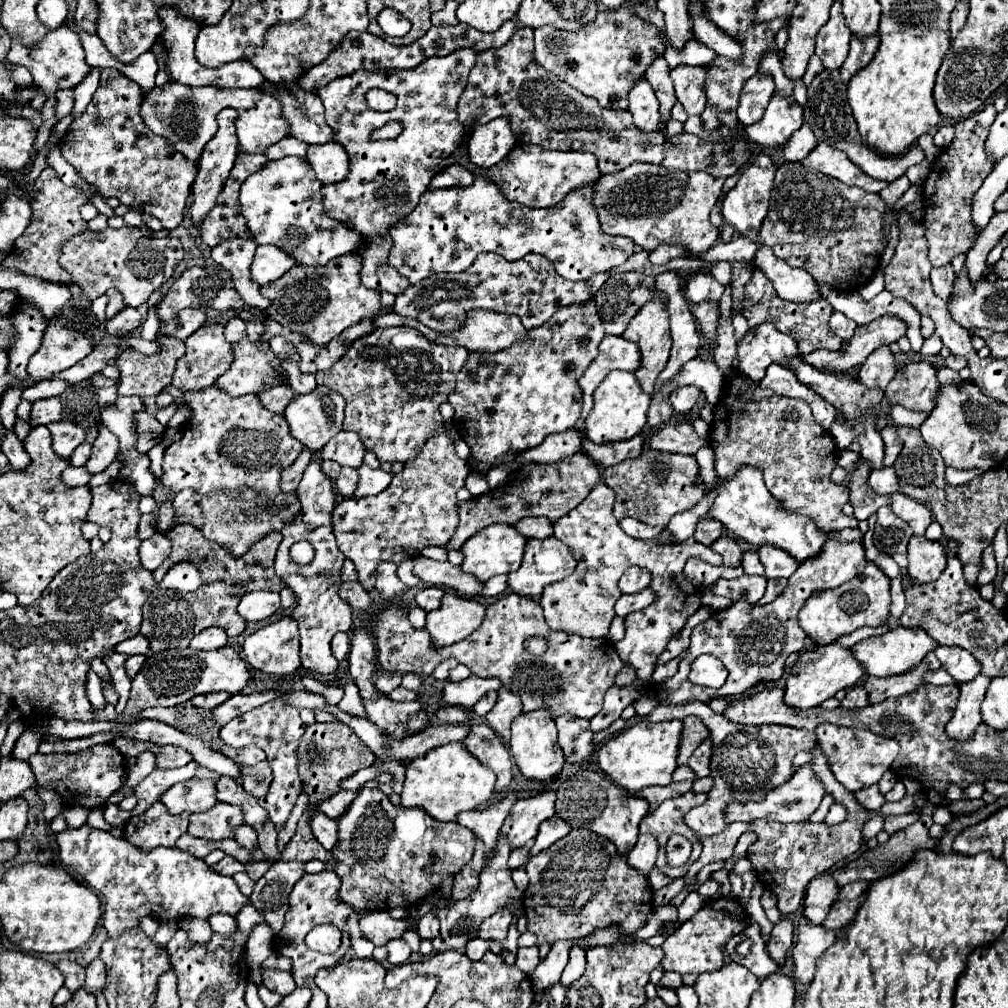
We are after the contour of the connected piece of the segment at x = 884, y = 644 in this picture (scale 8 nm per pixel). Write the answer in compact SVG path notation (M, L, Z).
M898 627L880 637L870 637L860 641L858 645L852 647L852 651L854 651L854 657L862 663L866 675L890 677L890 675L902 675L906 671L912 671L926 657L928 651L934 651L934 647L938 647L938 643L934 643L934 639L926 635L926 631Z

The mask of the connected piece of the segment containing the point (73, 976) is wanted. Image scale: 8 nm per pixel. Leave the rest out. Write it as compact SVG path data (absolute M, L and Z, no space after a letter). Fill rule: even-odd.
M62 959L60 963L58 963L58 969L64 973L64 977L66 977L66 983L64 983L64 987L70 991L70 993L74 993L74 991L78 991L82 985L84 985L84 967L80 967L76 961L70 961L70 959Z

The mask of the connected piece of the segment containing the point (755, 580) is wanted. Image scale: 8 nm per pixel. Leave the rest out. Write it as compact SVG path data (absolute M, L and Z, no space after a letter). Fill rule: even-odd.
M742 575L738 579L718 579L714 583L712 593L726 597L730 601L746 599L748 603L758 603L766 591L766 577L758 575Z

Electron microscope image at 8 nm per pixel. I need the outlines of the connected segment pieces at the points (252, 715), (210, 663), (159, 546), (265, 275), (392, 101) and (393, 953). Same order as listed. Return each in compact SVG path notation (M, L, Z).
M280 699L270 701L270 703L266 703L258 709L252 709L248 713L232 719L220 731L220 739L226 745L246 747L246 745L252 743L252 745L258 745L266 751L268 761L270 761L272 771L274 771L274 779L272 779L270 791L258 801L268 811L268 817L276 825L276 829L284 827L284 821L288 819L298 795L302 793L302 783L300 783L300 777L298 777L298 771L296 771L296 765L298 765L296 749L298 749L302 733L304 733L304 723L298 715L298 709L292 707L292 705L284 705Z
M228 645L214 651L194 651L190 647L166 649L160 653L152 653L138 671L138 675L132 679L132 691L124 715L138 719L138 715L146 707L168 707L168 701L180 705L202 693L226 691L230 695L236 695L248 685L248 681L250 671L246 661L242 661L240 655Z
M154 533L150 539L142 541L142 545L140 545L142 565L150 571L158 569L162 565L162 561L170 555L170 547L172 547L172 543L164 533Z
M258 245L252 261L252 279L258 285L266 285L280 279L292 265L296 265L294 257L286 255L282 249L274 245Z
M370 89L366 95L366 101L368 101L368 107L378 109L378 111L388 111L396 105L396 97L382 89Z
M392 939L388 945L388 963L390 965L400 965L400 963L406 963L410 959L410 947L406 945L404 939Z

